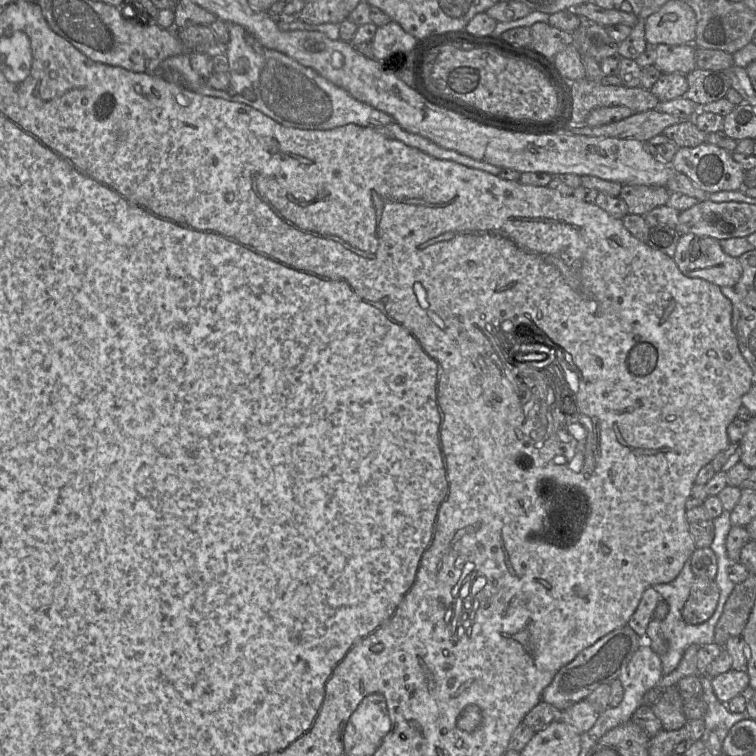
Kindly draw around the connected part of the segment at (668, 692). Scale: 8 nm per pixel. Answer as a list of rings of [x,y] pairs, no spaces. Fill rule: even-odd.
[[[674,686],[664,688],[658,701],[651,706],[664,730],[678,730],[685,726],[687,719],[683,712],[683,698]]]

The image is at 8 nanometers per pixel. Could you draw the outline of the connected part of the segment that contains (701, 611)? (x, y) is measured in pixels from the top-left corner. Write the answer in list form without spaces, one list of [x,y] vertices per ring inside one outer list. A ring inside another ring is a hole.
[[[695,577],[682,609],[683,620],[690,625],[706,622],[714,614],[718,599],[719,588],[715,580]]]

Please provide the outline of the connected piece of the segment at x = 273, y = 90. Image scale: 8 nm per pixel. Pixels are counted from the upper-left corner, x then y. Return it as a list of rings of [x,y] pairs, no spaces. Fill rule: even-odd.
[[[232,22],[225,23],[230,39],[221,49],[226,54],[229,64],[230,85],[227,90],[216,90],[208,86],[205,79],[192,69],[188,53],[167,58],[162,62],[160,70],[175,71],[184,79],[188,85],[187,89],[197,94],[246,104],[289,128],[329,130],[356,124],[381,132],[441,161],[454,162],[495,176],[505,168],[441,147],[421,135],[406,131],[392,116],[356,100],[347,91],[334,85],[312,68],[301,65],[279,51],[266,48],[242,26]]]

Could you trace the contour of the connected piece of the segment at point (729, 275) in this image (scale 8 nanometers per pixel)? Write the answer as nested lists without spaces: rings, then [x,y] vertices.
[[[680,236],[673,259],[685,276],[701,278],[719,287],[733,288],[742,275],[739,259],[726,254],[719,240],[708,236]]]

